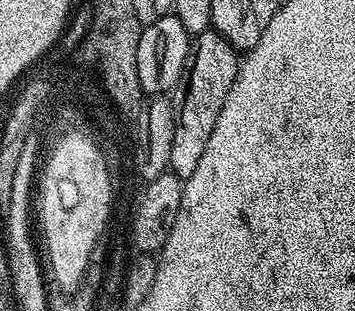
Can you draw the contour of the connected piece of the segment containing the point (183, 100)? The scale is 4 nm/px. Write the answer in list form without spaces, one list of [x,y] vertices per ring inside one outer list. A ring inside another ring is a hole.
[[[214,29],[195,36],[191,44],[182,82],[174,95],[176,109],[174,141],[170,141],[170,157],[168,158],[171,174],[177,175],[181,181],[188,179],[190,173],[198,169],[198,161],[202,158],[206,144],[210,141],[210,133],[214,133],[218,113],[222,113],[222,105],[226,105],[230,85],[234,85],[234,77],[238,77],[240,60],[241,56],[236,48],[232,47],[230,41],[226,41],[226,37],[222,37]]]

